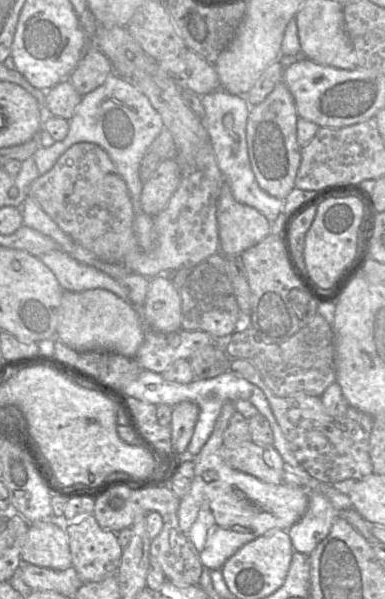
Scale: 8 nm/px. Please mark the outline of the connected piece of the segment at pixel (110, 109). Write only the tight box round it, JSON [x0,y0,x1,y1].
[33,73,164,251]

